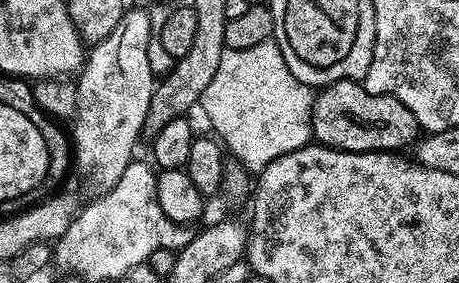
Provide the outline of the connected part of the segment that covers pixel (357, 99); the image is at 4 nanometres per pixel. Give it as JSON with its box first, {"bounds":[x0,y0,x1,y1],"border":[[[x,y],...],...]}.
{"bounds":[312,81,419,153],"border":[[[337,81],[326,85],[313,99],[312,140],[329,149],[342,149],[352,153],[401,151],[404,145],[412,146],[419,137],[415,115],[399,103],[399,99],[375,95],[356,81]]]}

